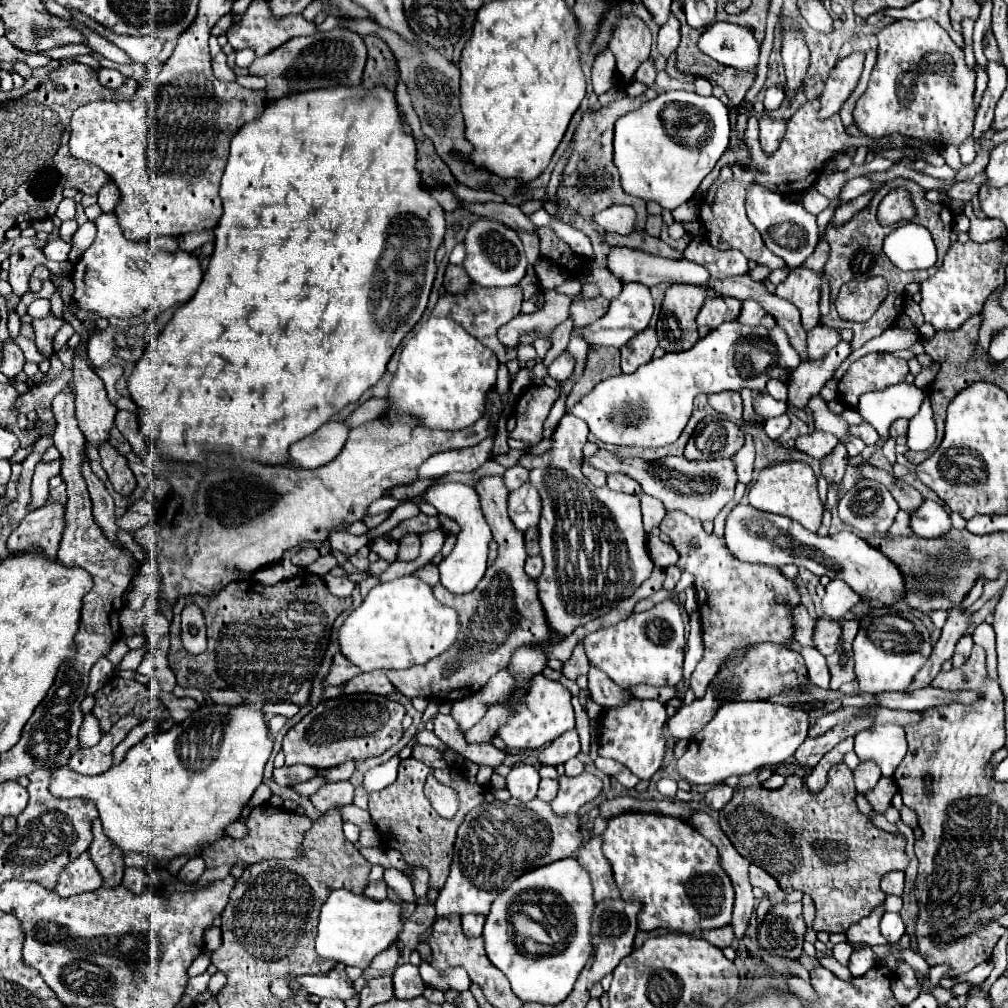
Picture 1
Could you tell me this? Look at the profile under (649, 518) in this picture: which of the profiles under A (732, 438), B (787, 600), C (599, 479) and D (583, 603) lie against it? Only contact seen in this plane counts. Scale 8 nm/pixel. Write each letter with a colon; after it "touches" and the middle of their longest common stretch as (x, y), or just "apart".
A: apart
B: touches (661, 520)
C: apart
D: touches (641, 516)

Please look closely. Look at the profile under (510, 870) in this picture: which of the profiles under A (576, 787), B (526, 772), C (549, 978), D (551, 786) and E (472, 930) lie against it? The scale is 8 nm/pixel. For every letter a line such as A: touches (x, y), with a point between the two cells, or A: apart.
A: touches (559, 814)
B: touches (522, 801)
C: touches (523, 874)
D: touches (542, 800)
E: touches (473, 913)

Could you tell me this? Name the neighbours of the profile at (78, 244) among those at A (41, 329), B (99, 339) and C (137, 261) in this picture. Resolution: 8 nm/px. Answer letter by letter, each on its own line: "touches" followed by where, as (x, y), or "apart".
A: apart
B: apart
C: touches (91, 244)

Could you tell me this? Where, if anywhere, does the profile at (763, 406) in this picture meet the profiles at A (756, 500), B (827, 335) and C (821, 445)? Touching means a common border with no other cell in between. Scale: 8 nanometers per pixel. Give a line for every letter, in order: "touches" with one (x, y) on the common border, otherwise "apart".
A: apart
B: apart
C: apart

